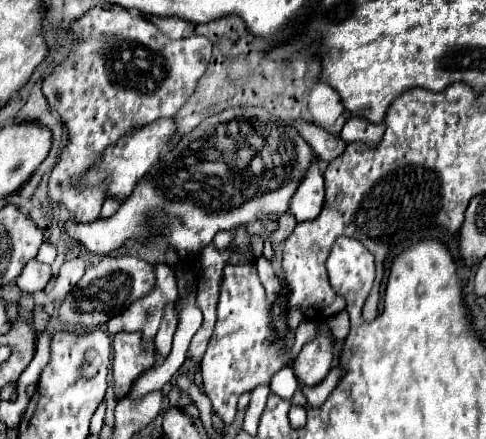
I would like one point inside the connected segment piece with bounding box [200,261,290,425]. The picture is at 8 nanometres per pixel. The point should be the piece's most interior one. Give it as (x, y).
(246, 349)

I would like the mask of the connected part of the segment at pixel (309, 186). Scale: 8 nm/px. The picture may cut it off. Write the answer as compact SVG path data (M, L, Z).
M312 163L312 169L308 169L304 181L300 183L300 189L294 193L290 201L290 213L296 217L296 221L312 221L320 215L324 205L324 177L316 163Z

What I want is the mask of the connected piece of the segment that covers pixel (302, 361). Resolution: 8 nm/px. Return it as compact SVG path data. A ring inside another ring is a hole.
M324 327L314 341L302 347L302 351L292 363L292 369L300 383L314 387L328 375L330 367L332 367L332 341L328 337L328 329Z

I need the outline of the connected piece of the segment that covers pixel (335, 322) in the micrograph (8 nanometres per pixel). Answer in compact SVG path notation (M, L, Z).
M342 310L340 313L328 319L328 327L335 340L345 340L350 331L350 319L348 312Z

